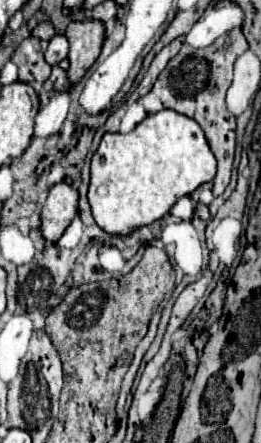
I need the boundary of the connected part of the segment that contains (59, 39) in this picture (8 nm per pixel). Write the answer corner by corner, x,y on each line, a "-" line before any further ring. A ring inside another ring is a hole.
55,34
55,36
49,40
49,48
47,48
47,52
45,52
47,64
57,66
61,60
65,60
65,58
67,58
67,48
69,48
67,38
65,38
63,34

